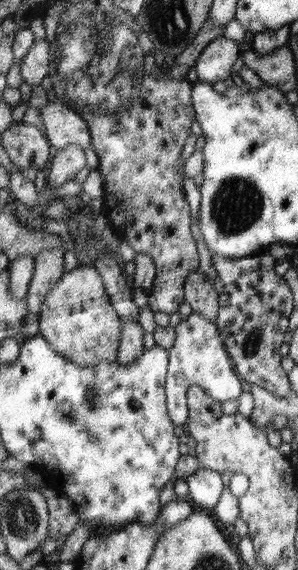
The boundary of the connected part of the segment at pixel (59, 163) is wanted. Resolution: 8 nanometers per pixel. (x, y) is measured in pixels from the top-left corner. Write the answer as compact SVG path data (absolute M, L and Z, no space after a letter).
M70 144L63 150L57 150L51 168L49 168L48 187L53 188L74 180L75 174L85 166L83 149L76 144Z

